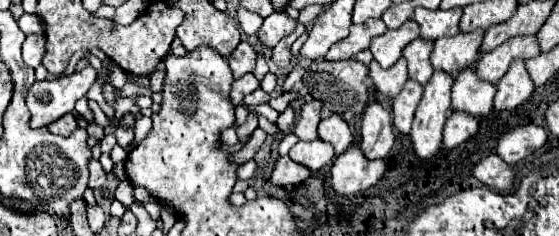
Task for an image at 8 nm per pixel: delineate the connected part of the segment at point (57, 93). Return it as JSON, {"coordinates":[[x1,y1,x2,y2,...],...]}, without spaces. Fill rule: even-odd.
{"coordinates":[[86,66,80,72,70,76,62,76,60,80,44,80,36,82,26,98,28,110,32,114,30,126,42,128,58,120,60,116,74,112,76,100,86,96,88,88,96,80,96,70]]}

